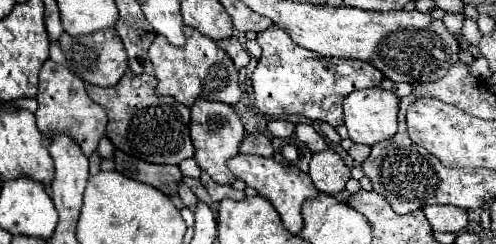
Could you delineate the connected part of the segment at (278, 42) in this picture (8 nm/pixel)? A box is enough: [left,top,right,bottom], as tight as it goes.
[251,26,383,126]

